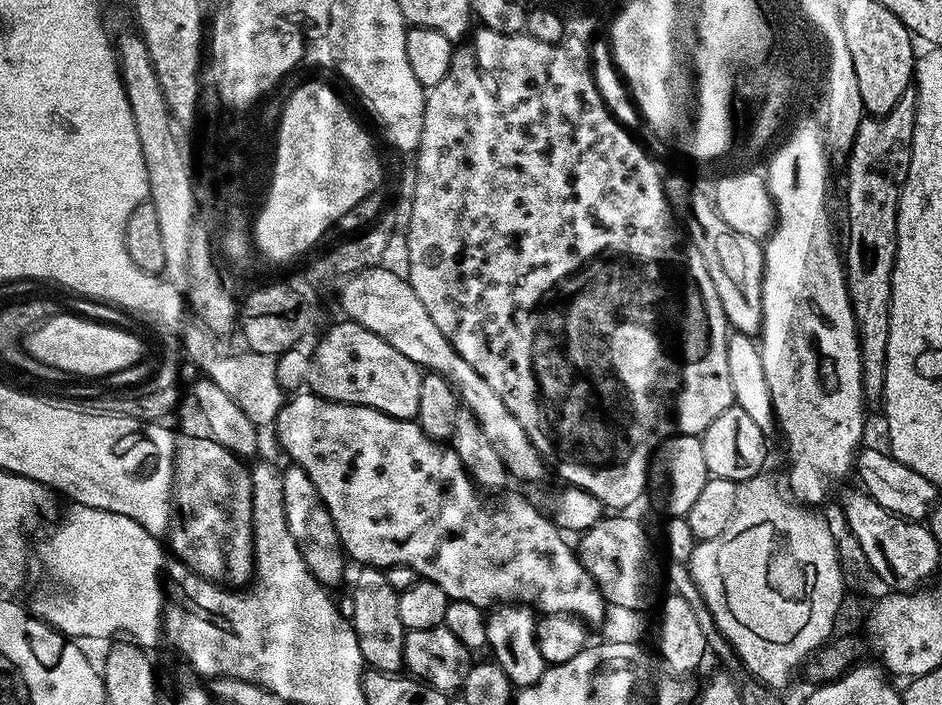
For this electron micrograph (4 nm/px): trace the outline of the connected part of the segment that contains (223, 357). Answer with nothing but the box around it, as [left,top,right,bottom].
[180,322,286,428]

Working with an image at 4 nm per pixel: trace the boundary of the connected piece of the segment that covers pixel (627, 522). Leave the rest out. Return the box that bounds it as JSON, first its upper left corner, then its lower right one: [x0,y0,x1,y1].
[578,514,656,612]

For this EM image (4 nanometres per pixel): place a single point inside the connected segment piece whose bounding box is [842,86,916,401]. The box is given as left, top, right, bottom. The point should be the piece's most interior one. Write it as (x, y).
(878, 163)

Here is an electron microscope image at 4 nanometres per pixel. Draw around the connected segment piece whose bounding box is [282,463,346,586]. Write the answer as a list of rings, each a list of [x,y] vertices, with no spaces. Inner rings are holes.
[[[289,463],[287,467],[283,469],[282,478],[283,505],[286,523],[290,528],[291,537],[297,543],[298,553],[320,585],[340,584],[344,580],[346,553],[338,530],[334,526],[334,518],[330,518],[330,510],[326,502],[322,502],[322,494],[318,494],[318,486],[310,482],[310,474],[306,474],[306,470],[302,470],[294,463]]]

